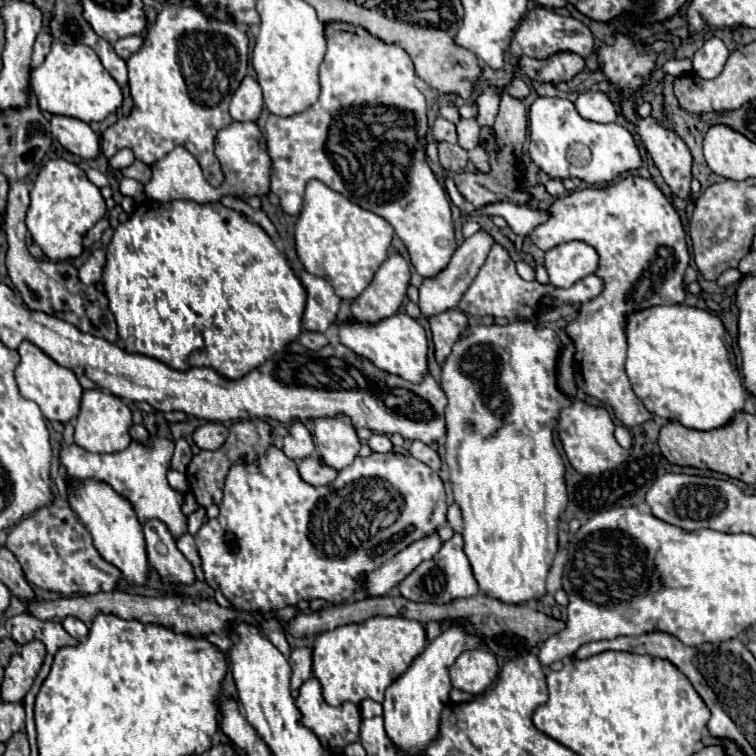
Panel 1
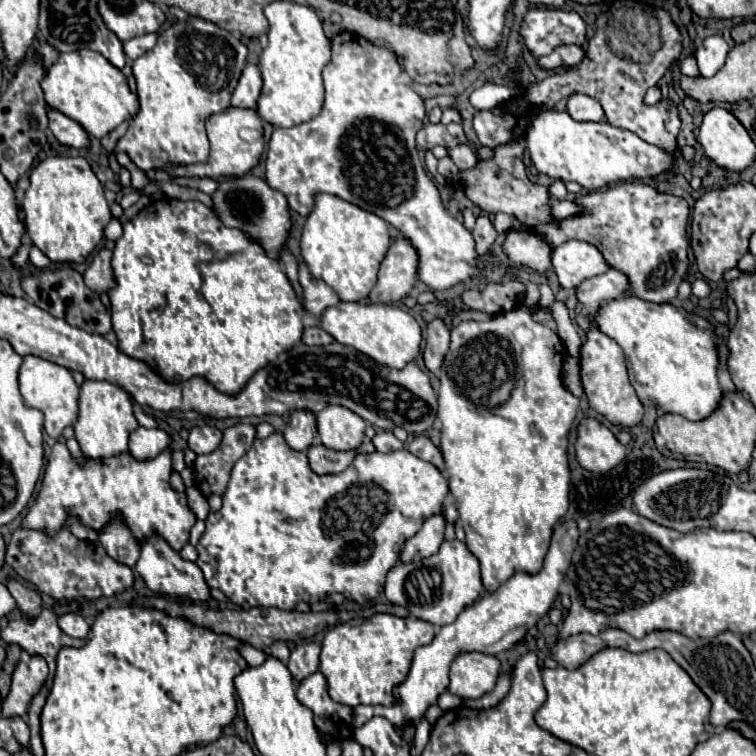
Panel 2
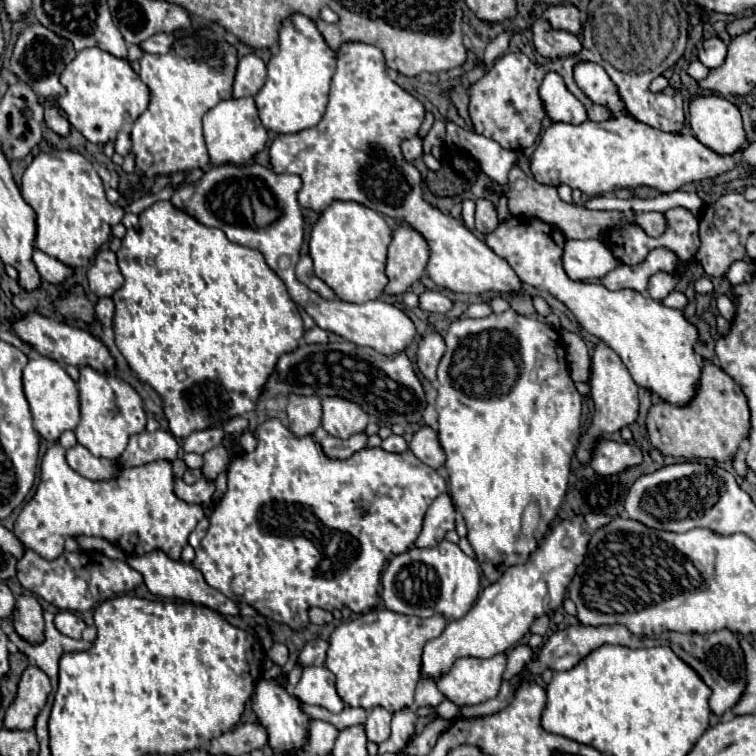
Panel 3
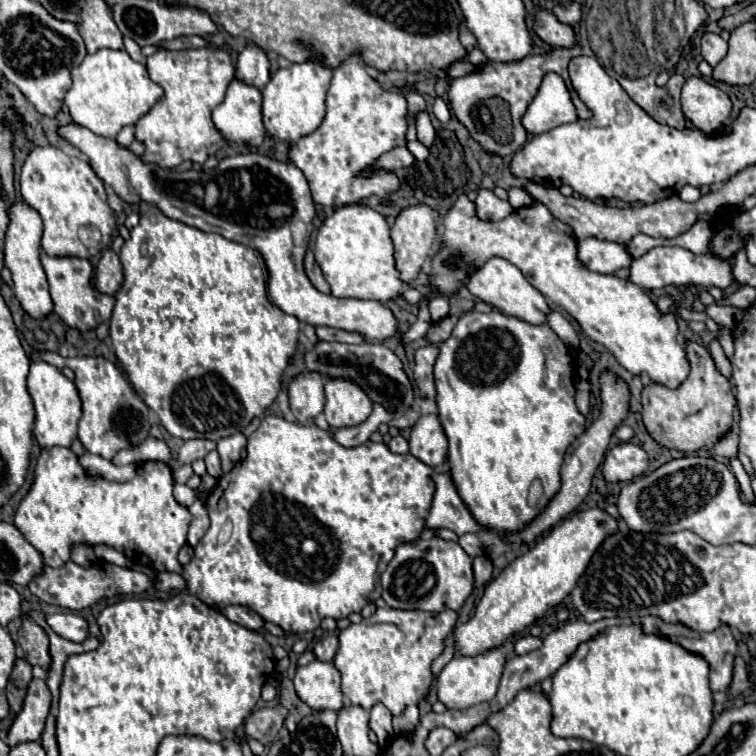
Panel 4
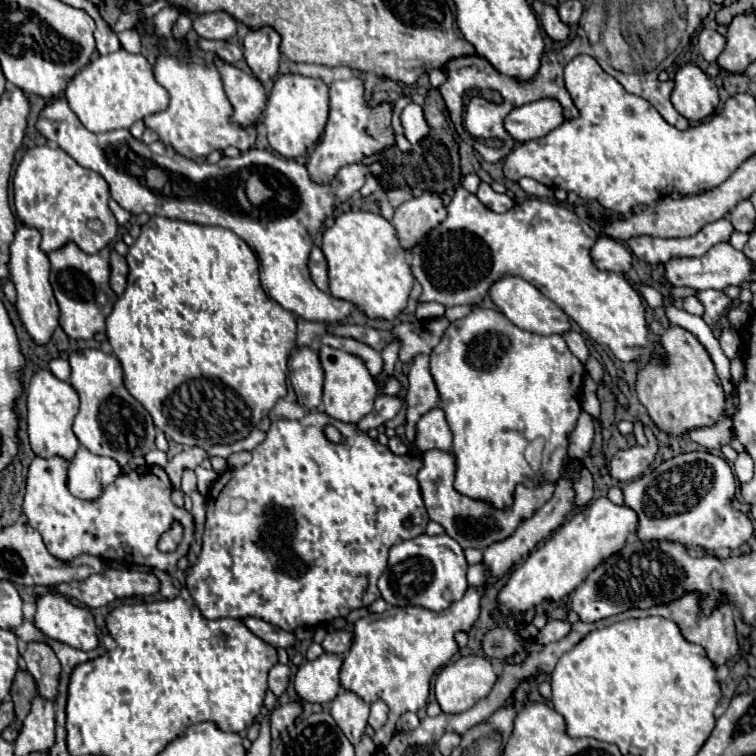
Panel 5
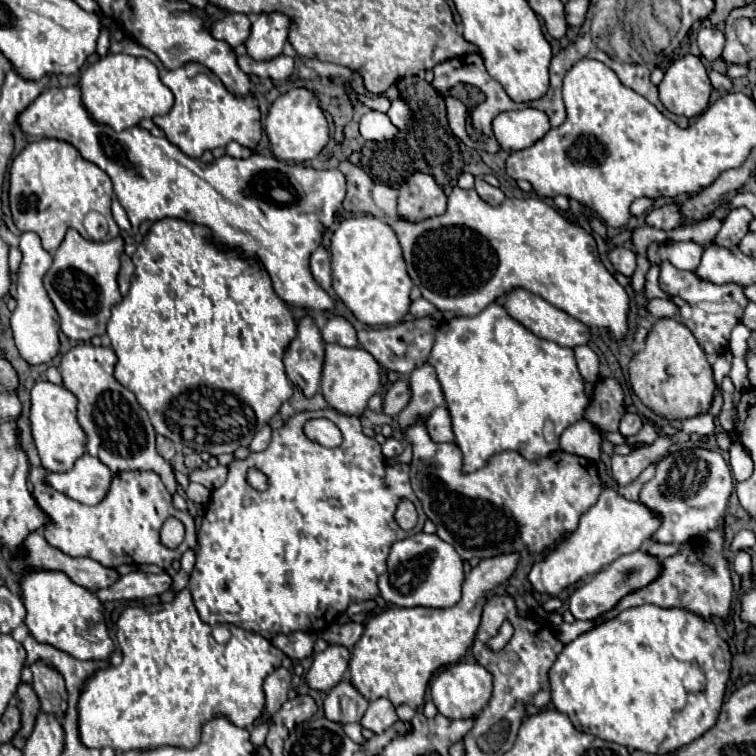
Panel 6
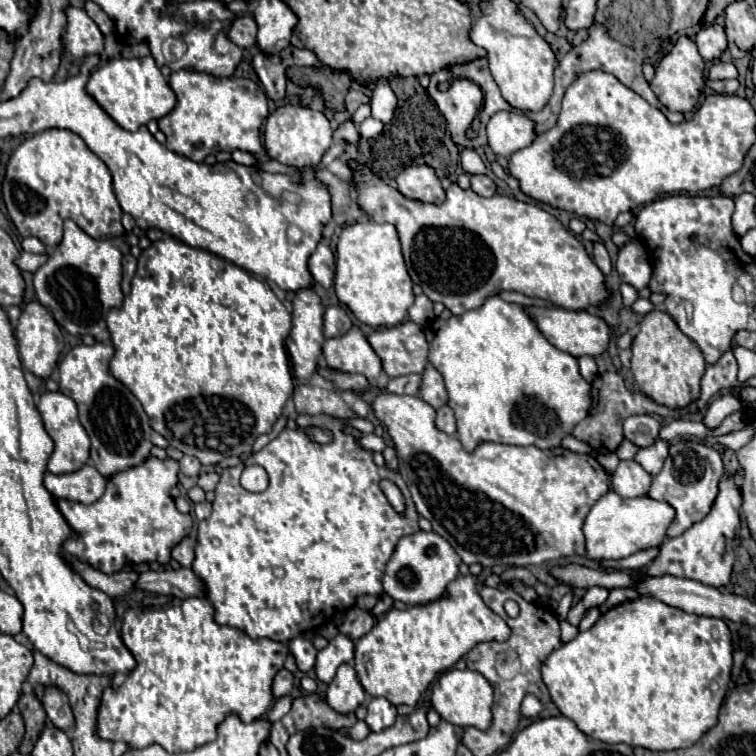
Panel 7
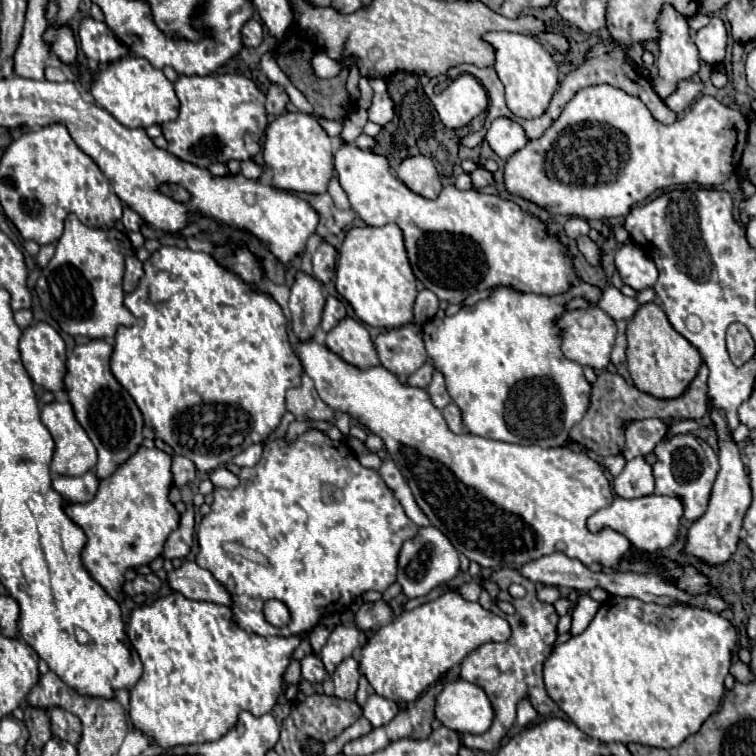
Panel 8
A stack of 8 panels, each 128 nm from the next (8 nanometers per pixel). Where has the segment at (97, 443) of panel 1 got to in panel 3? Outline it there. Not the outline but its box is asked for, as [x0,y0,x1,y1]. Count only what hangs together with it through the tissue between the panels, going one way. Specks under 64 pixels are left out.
[74,368,146,460]

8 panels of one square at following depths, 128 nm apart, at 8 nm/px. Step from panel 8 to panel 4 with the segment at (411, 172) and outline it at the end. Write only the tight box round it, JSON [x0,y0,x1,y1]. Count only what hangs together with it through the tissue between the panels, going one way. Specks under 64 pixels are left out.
[392,206,436,284]

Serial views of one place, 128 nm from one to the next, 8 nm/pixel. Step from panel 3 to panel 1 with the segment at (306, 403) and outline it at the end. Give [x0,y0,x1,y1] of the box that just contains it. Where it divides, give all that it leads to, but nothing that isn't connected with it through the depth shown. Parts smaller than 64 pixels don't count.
[282,422,314,460]

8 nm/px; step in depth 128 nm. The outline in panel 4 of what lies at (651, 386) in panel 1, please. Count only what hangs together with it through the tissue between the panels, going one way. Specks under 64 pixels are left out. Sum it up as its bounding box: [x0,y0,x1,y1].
[430,196,690,390]

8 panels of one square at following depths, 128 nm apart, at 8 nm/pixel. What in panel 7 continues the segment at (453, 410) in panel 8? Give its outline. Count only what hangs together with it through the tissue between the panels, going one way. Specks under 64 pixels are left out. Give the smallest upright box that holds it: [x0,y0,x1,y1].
[436,406,456,434]

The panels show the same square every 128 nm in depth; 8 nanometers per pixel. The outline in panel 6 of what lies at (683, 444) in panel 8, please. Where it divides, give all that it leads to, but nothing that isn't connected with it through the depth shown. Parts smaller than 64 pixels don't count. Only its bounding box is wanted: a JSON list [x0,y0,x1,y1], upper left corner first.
[640,448,734,544]

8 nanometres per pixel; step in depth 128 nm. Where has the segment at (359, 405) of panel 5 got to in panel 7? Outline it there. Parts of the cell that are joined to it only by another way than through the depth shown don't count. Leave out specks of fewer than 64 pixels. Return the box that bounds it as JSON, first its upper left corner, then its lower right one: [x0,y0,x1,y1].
[324,326,382,390]

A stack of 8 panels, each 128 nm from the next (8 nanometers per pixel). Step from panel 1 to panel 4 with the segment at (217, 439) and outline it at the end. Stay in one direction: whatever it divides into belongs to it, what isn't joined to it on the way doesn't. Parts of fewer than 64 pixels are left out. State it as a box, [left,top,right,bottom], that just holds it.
[178,438,216,464]

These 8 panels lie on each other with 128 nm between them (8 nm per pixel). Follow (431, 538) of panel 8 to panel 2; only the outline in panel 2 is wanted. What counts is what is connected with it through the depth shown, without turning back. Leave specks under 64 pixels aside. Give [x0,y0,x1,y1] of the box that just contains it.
[386,542,482,628]

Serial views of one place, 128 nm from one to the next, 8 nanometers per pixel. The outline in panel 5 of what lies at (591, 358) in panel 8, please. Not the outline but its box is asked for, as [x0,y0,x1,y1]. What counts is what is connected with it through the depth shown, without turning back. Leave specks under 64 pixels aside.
[488,276,570,336]

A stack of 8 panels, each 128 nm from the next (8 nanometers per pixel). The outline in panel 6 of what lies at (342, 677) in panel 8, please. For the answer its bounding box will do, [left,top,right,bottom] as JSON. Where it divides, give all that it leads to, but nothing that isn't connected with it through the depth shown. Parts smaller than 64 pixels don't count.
[324,680,368,724]

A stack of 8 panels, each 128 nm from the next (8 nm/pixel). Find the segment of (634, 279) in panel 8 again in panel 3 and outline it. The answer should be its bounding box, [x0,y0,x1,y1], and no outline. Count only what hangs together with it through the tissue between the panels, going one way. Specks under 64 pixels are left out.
[562,240,620,280]

